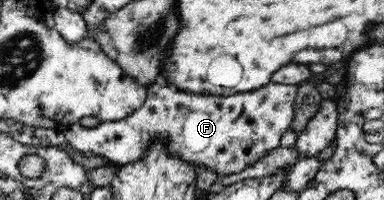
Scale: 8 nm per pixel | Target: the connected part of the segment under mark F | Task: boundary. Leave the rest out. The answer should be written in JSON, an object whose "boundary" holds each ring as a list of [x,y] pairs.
{"boundary":[[[271,81],[252,92],[203,96],[157,82],[148,88],[146,102],[133,115],[116,122],[103,122],[97,128],[74,123],[63,133],[67,144],[79,152],[104,156],[113,166],[139,160],[149,144],[158,138],[169,154],[189,164],[210,168],[219,176],[233,175],[279,147],[283,134],[292,128],[297,92],[297,85]]]}

